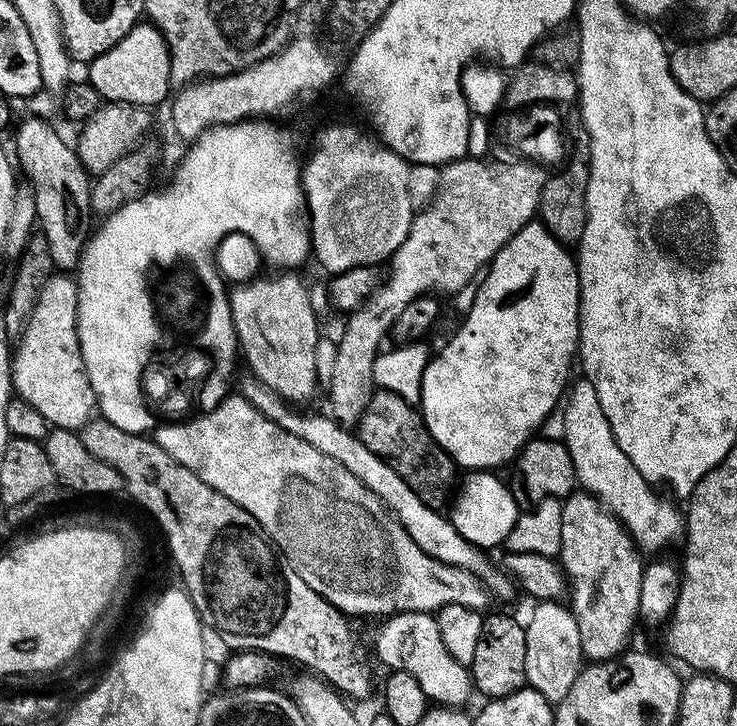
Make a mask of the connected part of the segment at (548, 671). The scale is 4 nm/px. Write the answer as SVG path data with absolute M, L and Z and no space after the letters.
M539 601L530 620L525 623L526 682L553 704L560 703L569 693L574 679L584 664L578 622L571 609L559 601Z

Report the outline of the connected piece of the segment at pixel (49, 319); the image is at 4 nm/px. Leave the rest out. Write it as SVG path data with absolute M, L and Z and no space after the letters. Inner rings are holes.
M54 274L40 291L38 306L28 327L23 329L12 357L12 387L21 400L30 402L46 418L49 425L79 430L93 419L98 405L84 369L80 349L80 335L76 329L78 318L77 281L68 274Z

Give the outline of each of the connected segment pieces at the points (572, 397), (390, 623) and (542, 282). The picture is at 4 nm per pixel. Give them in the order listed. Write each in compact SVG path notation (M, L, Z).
M580 378L574 384L567 389L562 404L565 412L563 442L570 450L570 458L574 458L579 487L595 496L613 516L622 521L624 528L636 541L637 548L645 553L656 552L674 543L679 536L681 539L686 532L685 513L681 509L679 512L672 504L659 504L652 497L653 489L648 481L642 478L642 474L638 474L616 441L606 414L602 414L602 406L598 406L598 394L594 394L592 383L586 378Z
M398 612L383 621L376 632L376 656L388 667L418 678L418 686L427 694L429 701L440 706L467 705L468 695L473 695L469 669L446 650L442 642L436 616L427 612Z
M539 222L528 224L487 265L484 272L484 281L481 289L478 290L474 306L470 308L467 315L460 321L460 329L452 336L452 341L441 350L440 356L433 355L425 368L424 377L421 382L421 398L419 410L424 417L424 424L428 427L428 433L432 435L432 443L445 452L452 459L453 464L464 470L500 470L504 463L515 461L520 455L521 448L533 439L541 431L541 424L547 419L558 405L566 392L566 385L569 383L568 371L578 356L580 346L580 273L577 261L574 259L567 247L555 240L548 229Z

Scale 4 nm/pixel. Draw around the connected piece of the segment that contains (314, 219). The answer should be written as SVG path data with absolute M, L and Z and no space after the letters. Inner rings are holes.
M329 138L322 146L311 149L312 156L302 168L302 187L306 197L306 223L312 237L311 255L328 274L351 268L380 266L402 246L412 225L414 205L408 189L409 161L393 148L374 146L367 138L336 140Z

